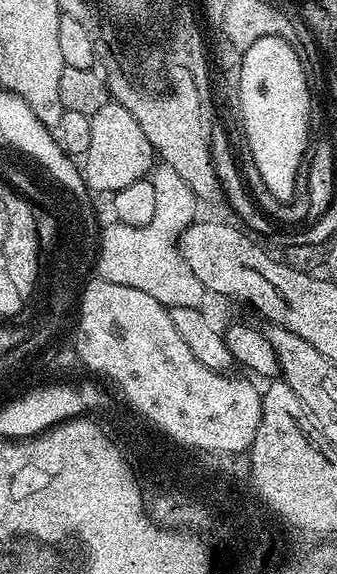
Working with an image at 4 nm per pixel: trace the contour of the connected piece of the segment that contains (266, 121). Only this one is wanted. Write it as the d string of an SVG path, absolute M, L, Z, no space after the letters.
M281 37L258 39L242 55L240 93L248 150L270 194L280 203L295 195L296 180L301 180L302 166L310 149L308 116L314 104L307 87L309 74L297 48Z

